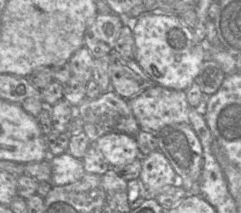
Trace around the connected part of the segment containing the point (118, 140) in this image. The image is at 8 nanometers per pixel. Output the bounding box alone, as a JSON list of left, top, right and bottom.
[92,133,142,167]

